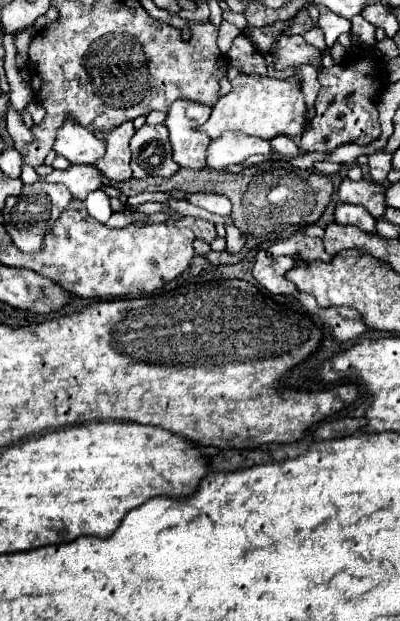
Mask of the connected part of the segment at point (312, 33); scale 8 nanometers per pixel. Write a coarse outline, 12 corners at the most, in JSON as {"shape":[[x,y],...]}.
{"shape":[[306,30],[306,44],[316,46],[322,52],[324,34],[322,30]]}

